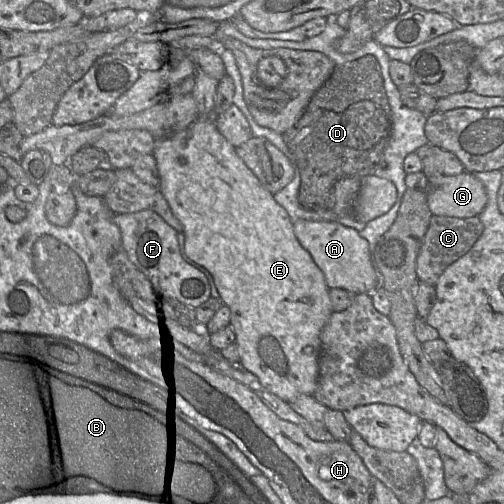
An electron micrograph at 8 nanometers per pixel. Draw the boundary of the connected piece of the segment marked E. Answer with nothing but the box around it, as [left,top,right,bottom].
[152,116,334,401]

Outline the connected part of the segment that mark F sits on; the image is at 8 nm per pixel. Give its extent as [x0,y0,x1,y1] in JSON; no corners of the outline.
[113,210,211,308]

